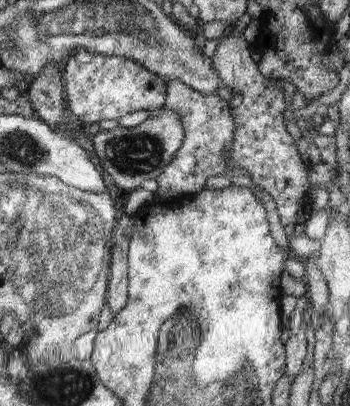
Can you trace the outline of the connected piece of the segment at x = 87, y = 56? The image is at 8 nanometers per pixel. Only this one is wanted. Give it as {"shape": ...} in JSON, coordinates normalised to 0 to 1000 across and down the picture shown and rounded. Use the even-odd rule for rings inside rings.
{"shape":[[[237,118],[211,121],[180,190],[189,192],[194,268],[229,300],[286,303],[289,296],[340,296],[371,276],[457,273],[477,251],[469,197],[377,145],[303,138]]]}

